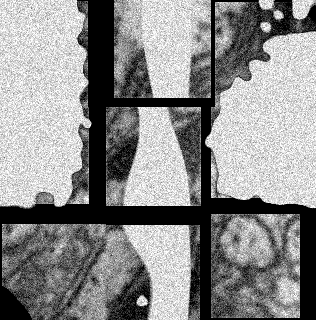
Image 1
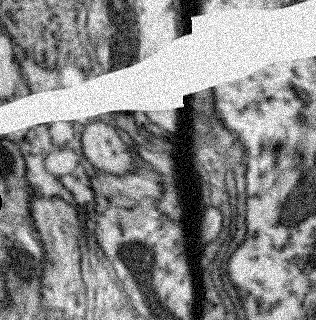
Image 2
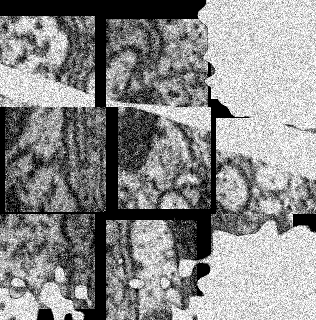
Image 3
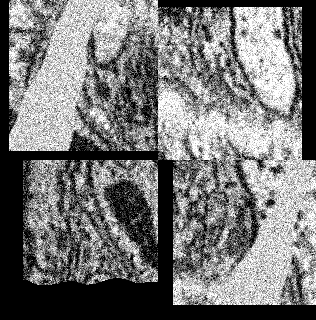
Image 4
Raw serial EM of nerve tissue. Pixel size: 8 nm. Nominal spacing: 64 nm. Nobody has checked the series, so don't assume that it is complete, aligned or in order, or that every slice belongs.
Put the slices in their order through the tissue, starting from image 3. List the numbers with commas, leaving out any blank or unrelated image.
3, 2, 1, 4

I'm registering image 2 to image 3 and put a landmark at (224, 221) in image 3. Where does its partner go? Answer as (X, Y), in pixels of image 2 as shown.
(83, 45)

